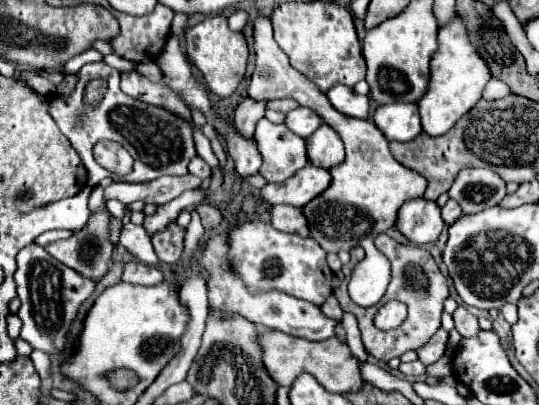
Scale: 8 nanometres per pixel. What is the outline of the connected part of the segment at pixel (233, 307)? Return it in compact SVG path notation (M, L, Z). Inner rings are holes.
M230 229L224 233L216 233L214 237L210 237L204 243L204 249L198 257L198 267L202 269L202 273L206 275L206 291L208 291L208 309L214 311L224 311L230 315L240 315L252 323L264 325L268 329L274 331L282 331L294 337L304 337L310 341L324 341L328 337L336 335L336 319L330 319L322 313L320 305L304 301L304 299L296 299L292 295L286 295L282 291L260 291L260 293L250 293L248 287L244 285L242 277L232 271L230 267L230 259L228 259L228 251L230 251Z

